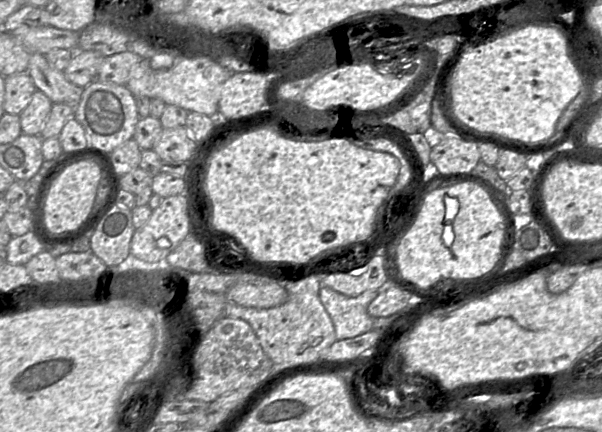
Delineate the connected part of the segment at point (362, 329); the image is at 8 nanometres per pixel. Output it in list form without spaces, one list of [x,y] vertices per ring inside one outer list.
[[[321,286],[319,298],[333,322],[337,340],[353,338],[373,329],[368,306],[381,291],[367,290],[356,297],[349,297]]]

